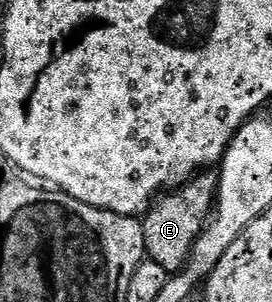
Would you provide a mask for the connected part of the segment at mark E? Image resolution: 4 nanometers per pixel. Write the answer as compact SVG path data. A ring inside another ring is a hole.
M199 172L183 186L163 193L140 218L146 258L160 264L167 275L177 274L190 259L190 250L211 217L217 193L218 176L214 172Z

